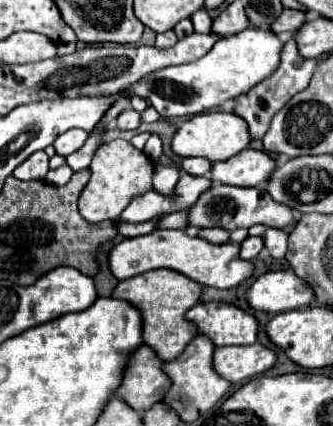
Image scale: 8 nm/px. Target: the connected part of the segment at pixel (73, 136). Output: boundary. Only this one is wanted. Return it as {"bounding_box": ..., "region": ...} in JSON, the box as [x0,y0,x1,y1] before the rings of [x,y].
{"bounding_box":[53,129,87,157],"region":[[[69,129],[69,131],[61,133],[61,135],[55,139],[53,147],[55,147],[55,153],[57,153],[57,155],[67,157],[67,155],[75,153],[85,141],[87,141],[87,133],[85,133],[85,131],[81,131],[81,129]]]}

